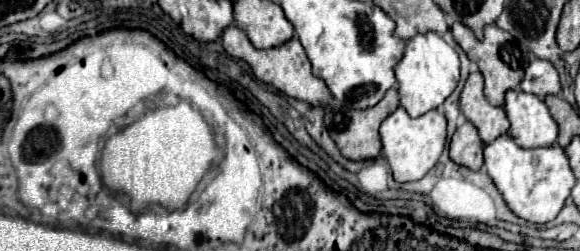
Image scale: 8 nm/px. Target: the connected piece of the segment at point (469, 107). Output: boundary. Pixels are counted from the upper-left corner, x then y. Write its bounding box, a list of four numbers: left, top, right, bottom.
[459,70,509,144]

